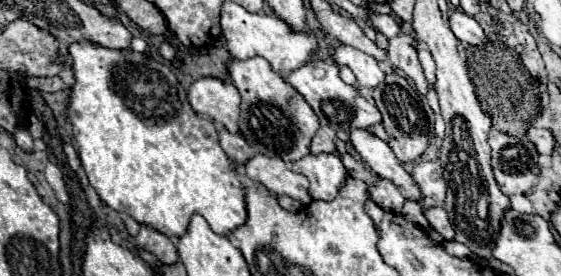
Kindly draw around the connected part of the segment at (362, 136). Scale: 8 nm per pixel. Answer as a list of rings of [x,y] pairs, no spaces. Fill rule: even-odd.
[[[352,128],[350,132],[350,144],[358,152],[360,160],[380,178],[390,180],[408,200],[420,200],[418,186],[414,180],[410,180],[410,174],[402,168],[402,162],[394,156],[390,146],[382,142],[378,136],[374,136],[368,128]]]

